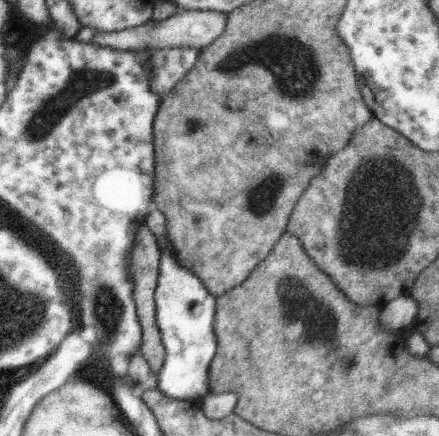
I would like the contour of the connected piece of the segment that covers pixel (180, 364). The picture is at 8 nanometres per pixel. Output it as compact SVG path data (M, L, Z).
M166 245L161 250L156 288L156 321L162 332L166 352L165 364L157 374L157 389L166 396L181 401L198 401L210 394L212 364L219 353L219 300L205 286L204 280L188 267L183 267L175 255L175 248Z

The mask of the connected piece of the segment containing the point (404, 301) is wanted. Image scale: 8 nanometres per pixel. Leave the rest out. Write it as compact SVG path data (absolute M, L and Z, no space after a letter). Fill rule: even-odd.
M399 296L380 307L377 324L384 331L408 330L418 316L418 304L411 296Z

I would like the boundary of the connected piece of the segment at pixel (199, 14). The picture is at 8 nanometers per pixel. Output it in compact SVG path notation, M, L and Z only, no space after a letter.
M179 10L176 15L160 23L148 22L145 25L130 27L123 31L100 32L89 43L96 43L119 51L152 52L166 47L192 47L204 53L206 47L224 32L227 25L227 15L220 11Z

